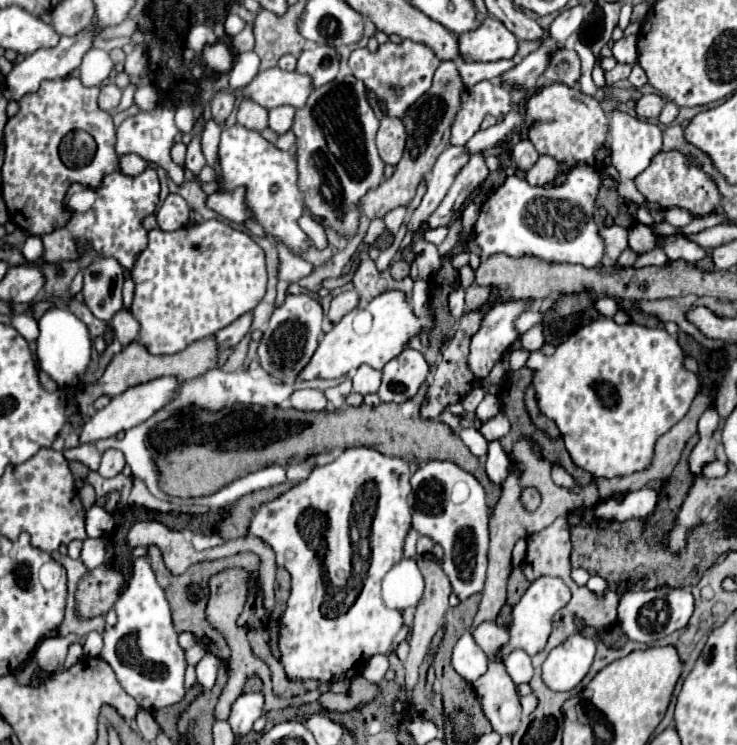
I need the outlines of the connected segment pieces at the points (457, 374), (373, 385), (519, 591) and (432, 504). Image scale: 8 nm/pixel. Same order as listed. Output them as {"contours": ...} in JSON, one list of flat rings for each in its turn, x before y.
{"contours":[[[484,302,478,310,470,310,462,316,462,322,460,326,456,328,454,336,446,342,444,350,442,350,442,360,440,364,436,366,436,370,432,372,432,380,430,380,430,388,428,388,428,394,422,402,422,408,420,408,420,414,424,418,432,418,436,420,448,404,456,404,460,402,472,388,474,388,474,376,472,372,468,370,466,366,466,358,468,358,468,346,470,346,470,340,472,340,472,334,476,334,476,330,480,330,480,322,484,320,484,314,488,312,488,306,492,306,492,302]],[[360,366,354,374,352,374,352,390,358,394,370,394,376,392,380,386,380,370,374,370,370,366]],[[516,566,510,574,510,580,508,580,508,604,514,606,522,598,522,594,528,590,528,586,530,586,530,582,524,578,522,568]],[[432,460,412,474,412,492,408,504,412,510,412,528,438,542,444,548,444,572,460,600,482,592,486,578,488,550,488,506,480,482,454,462]]]}

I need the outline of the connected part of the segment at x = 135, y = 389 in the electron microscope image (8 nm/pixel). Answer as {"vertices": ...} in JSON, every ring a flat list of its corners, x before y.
{"vertices":[[156,378,152,382,146,382,146,384,138,384,138,386,132,386,128,388,126,392,114,396,110,400,108,406,104,406,102,410,98,410,92,418,88,418,80,430,80,442,98,442,98,440,104,440,104,438,110,438,110,436,116,436,118,432,122,430,130,430,134,426,138,426,140,422,148,420,156,410,160,410,164,404,168,404,174,396,174,390,176,390,178,382,176,378]]}

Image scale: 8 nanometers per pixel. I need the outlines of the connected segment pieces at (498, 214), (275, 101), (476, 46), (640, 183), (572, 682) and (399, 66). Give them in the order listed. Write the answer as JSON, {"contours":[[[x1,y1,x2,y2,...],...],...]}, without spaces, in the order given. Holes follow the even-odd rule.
{"contours":[[[590,164,570,168,562,184,548,184,548,188,532,186,516,174,508,176,504,184,482,204,474,226,474,242,482,250,482,258,497,253,508,256,534,254,546,262,570,262,596,268,604,256,604,244,594,222,598,190,600,176]],[[278,66,258,72,248,86,236,90,240,98,248,98,268,110,282,104,302,108,310,92,312,84,308,76,302,76,298,72,286,72]],[[486,18,476,30,460,34,460,52,470,62,510,60,518,52,518,38,496,18]],[[660,152,654,156,652,164,634,178,638,192,654,204,660,206,680,206,690,210,696,216,704,216,712,212,712,208,720,202,720,194,716,190,716,184,696,166,688,162,688,158,680,152]],[[574,634,556,646,542,664,542,680,550,690,572,690,590,670,594,660,596,642]],[[402,40,400,44,392,44,392,42,380,44,376,54,370,54,366,48,358,48,348,58,350,72,356,78,360,78,366,84,366,88,376,94,378,100,384,102,388,116,398,116,398,118,402,118,408,106,414,104,430,88,432,74,438,68,438,64,440,60,434,56,434,52,428,46,412,40],[394,86,402,88,402,96,396,96,392,92]]]}

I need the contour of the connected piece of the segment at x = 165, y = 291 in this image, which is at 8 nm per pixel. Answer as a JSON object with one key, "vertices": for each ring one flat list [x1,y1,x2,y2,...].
{"vertices":[[206,220,174,232,154,228,148,232,146,250,136,258,132,278,136,282,136,290,130,312,140,324,140,344,150,354,176,354,188,344,216,334,242,314,256,308,266,292,264,250,246,232,234,230,220,220]]}

